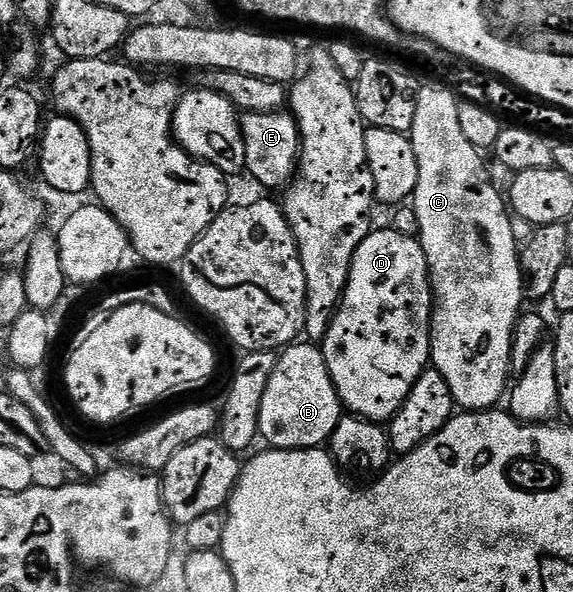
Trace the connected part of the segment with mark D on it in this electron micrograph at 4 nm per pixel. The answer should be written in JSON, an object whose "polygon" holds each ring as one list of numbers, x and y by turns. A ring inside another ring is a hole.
{"polygon":[[393,227,375,228,356,247,342,301,320,348,332,383,343,406,353,416,388,423,400,411,416,379,431,364,430,315,434,312,434,295,430,288,430,268,417,237,400,235]]}

